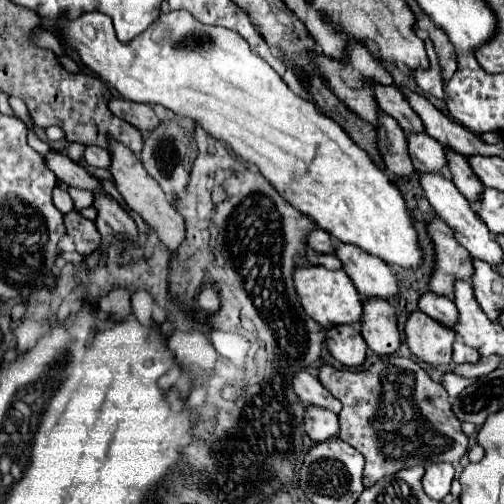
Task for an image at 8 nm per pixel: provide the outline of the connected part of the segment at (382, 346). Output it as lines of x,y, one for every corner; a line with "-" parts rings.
365,297
359,327
365,343
377,355
391,355
397,351
399,329
397,329
395,309
389,301
379,297

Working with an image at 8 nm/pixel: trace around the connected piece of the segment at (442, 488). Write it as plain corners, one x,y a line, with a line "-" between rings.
433,463
431,467
427,467
427,471
423,475
425,493
431,499
441,501
451,491
453,475
455,475
455,471
453,471
451,463

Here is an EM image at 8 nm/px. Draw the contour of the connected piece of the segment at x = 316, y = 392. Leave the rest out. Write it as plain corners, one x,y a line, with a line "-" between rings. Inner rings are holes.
299,371
293,375
293,391
295,395
303,401
303,403
309,403
309,405
319,405
319,407
325,407
333,413
339,413
342,409
341,401
337,401
321,383
317,377
313,377
311,373
307,371

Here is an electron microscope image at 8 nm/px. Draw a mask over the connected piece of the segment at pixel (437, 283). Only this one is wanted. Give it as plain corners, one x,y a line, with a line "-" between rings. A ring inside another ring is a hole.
437,215
431,217
427,235
435,249
435,269
429,279
429,289
439,295
451,295
451,281
455,281
455,277
469,281
473,273
471,255
467,249
457,245
451,229

